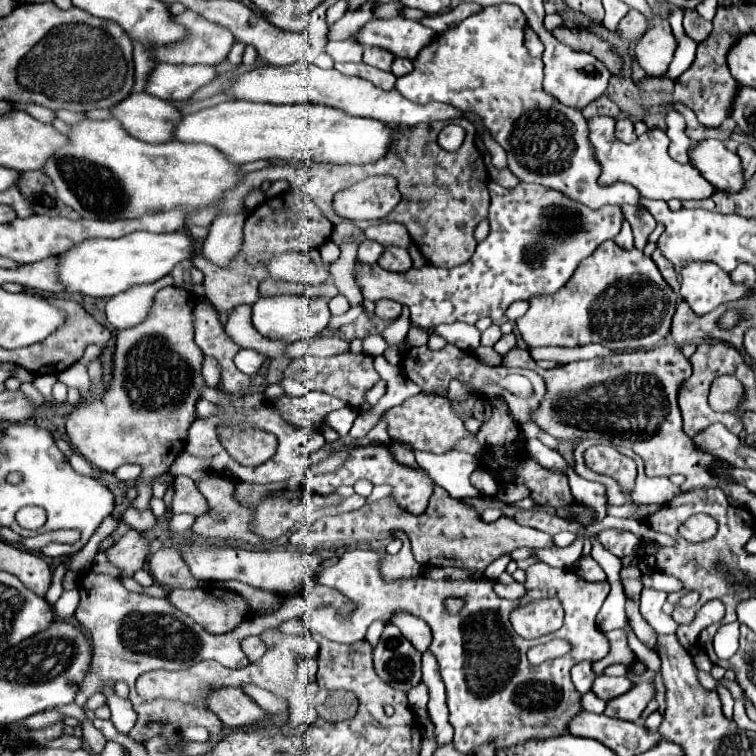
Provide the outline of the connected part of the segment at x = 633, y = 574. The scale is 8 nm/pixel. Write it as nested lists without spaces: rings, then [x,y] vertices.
[[[623,566],[619,576],[621,576],[621,584],[623,584],[623,590],[625,590],[625,596],[639,604],[639,596],[641,596],[641,590],[643,590],[641,570],[637,566],[629,566],[629,568]]]

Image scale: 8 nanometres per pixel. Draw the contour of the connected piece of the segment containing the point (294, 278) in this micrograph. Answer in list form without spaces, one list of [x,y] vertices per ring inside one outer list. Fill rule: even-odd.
[[[319,250],[281,254],[269,262],[269,272],[271,278],[305,286],[319,286],[331,278],[327,264],[319,256]]]

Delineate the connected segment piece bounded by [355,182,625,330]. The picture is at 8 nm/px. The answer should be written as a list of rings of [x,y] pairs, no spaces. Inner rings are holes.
[[[489,182],[489,192],[491,192],[491,206],[489,206],[487,220],[489,220],[491,232],[481,244],[477,244],[473,258],[469,262],[465,262],[465,266],[435,268],[429,264],[423,268],[413,268],[413,270],[403,272],[403,274],[383,270],[381,266],[375,266],[371,270],[367,266],[365,268],[357,266],[355,268],[355,282],[357,282],[357,286],[363,288],[363,296],[367,300],[373,300],[373,302],[377,302],[381,298],[391,298],[391,300],[407,306],[411,310],[411,322],[419,328],[425,328],[425,330],[431,330],[437,324],[451,324],[451,322],[475,324],[483,316],[489,316],[493,322],[501,322],[505,318],[505,310],[513,302],[531,300],[533,296],[559,292],[569,282],[569,278],[573,276],[573,272],[577,270],[581,260],[591,256],[601,242],[615,238],[621,232],[621,224],[625,220],[621,206],[603,206],[599,210],[593,210],[593,208],[587,208],[587,206],[567,198],[559,190],[545,188],[539,184],[519,182],[515,188],[503,188],[497,182]],[[551,210],[569,210],[569,212],[575,210],[579,214],[579,220],[575,220],[573,230],[565,238],[551,234],[551,228],[549,228],[549,212]],[[539,248],[543,250],[541,256],[537,254]]]

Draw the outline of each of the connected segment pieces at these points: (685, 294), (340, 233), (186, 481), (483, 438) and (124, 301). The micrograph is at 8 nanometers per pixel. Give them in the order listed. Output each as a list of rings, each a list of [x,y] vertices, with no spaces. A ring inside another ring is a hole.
[[[691,262],[681,270],[679,296],[685,300],[695,314],[707,314],[719,304],[743,298],[749,288],[733,284],[729,274],[721,272],[719,266]]]
[[[342,222],[341,224],[334,226],[331,240],[339,245],[344,237],[350,235],[356,236],[359,244],[361,244],[366,239],[364,233],[362,233],[362,231],[357,226],[350,222]]]
[[[177,476],[173,480],[173,502],[171,502],[171,514],[187,512],[191,516],[203,516],[209,512],[209,504],[205,496],[197,490],[195,482],[187,476]]]
[[[502,398],[490,400],[492,416],[475,436],[483,449],[508,444],[519,437],[519,430]]]
[[[165,276],[161,278],[161,282],[155,282],[149,286],[137,286],[119,296],[113,296],[105,304],[107,322],[113,328],[129,328],[129,326],[139,324],[141,320],[145,320],[145,314],[149,310],[149,304],[153,302],[155,292],[171,284],[173,284],[173,278]]]

